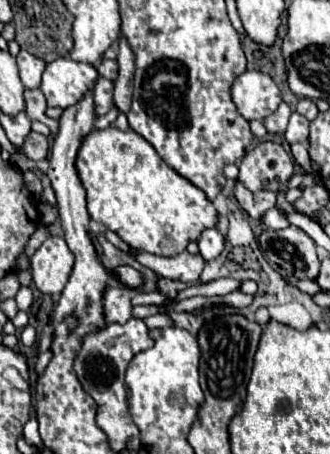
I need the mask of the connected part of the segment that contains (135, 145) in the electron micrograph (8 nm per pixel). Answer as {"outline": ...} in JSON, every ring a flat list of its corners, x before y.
{"outline":[[109,126,105,130,89,132,79,146,75,168,83,188,87,190,89,216,95,222,105,224,109,230,119,234,123,242,137,250,157,256,177,256,185,250,189,240,197,240,205,228,217,224,217,210,207,200,207,196,187,178,179,176,171,166,167,166,155,148,133,130,123,132,115,126]]}

